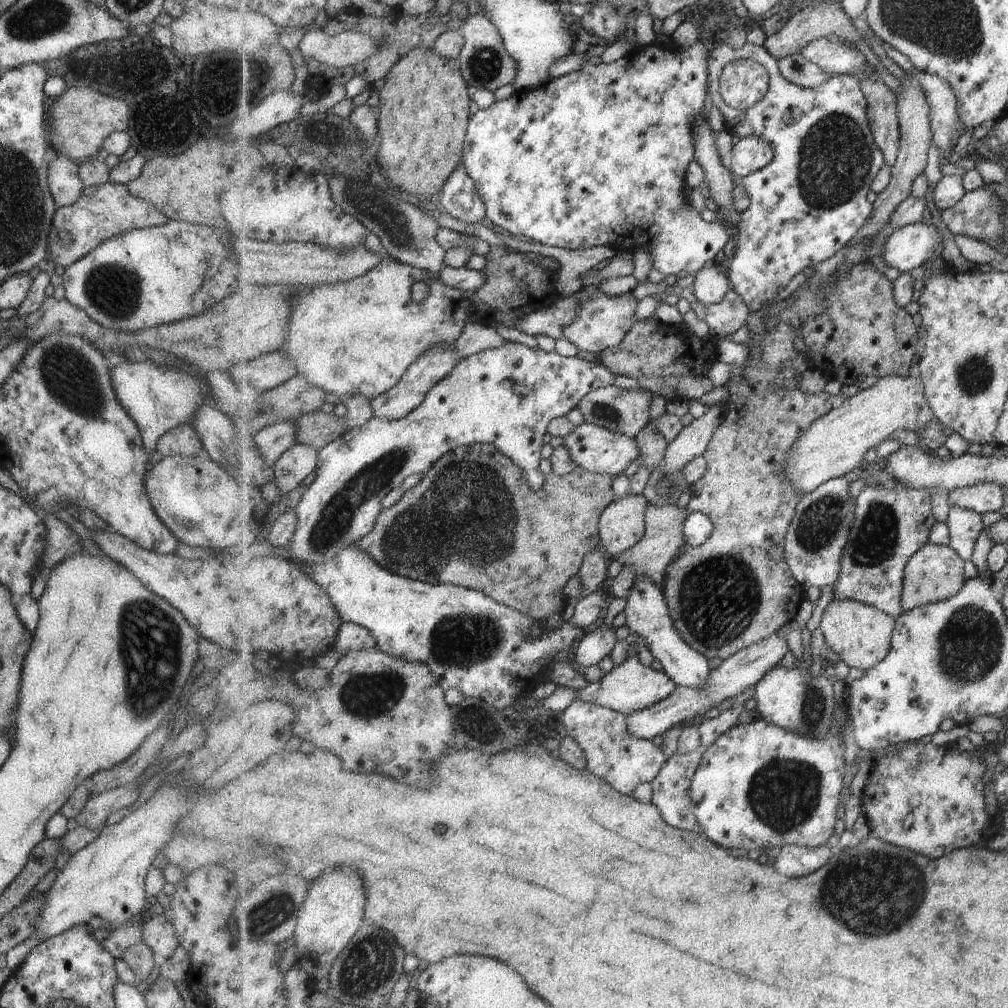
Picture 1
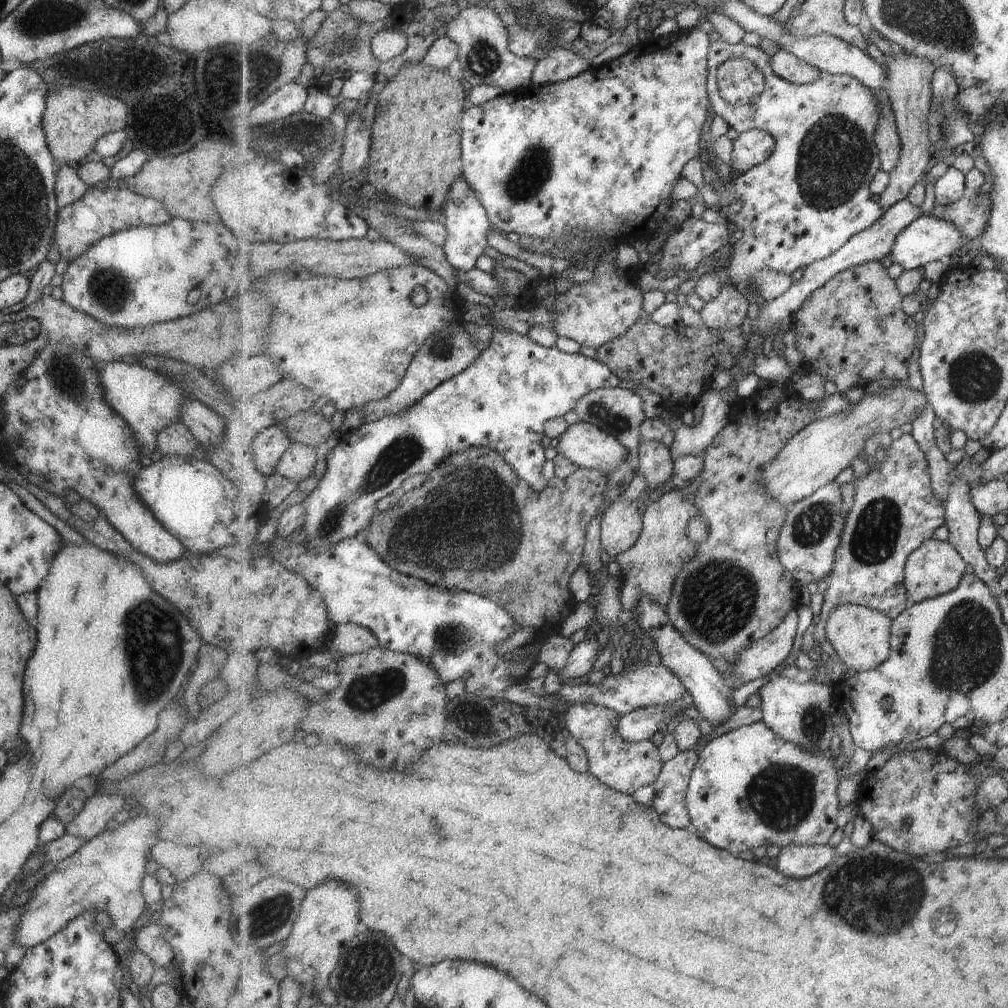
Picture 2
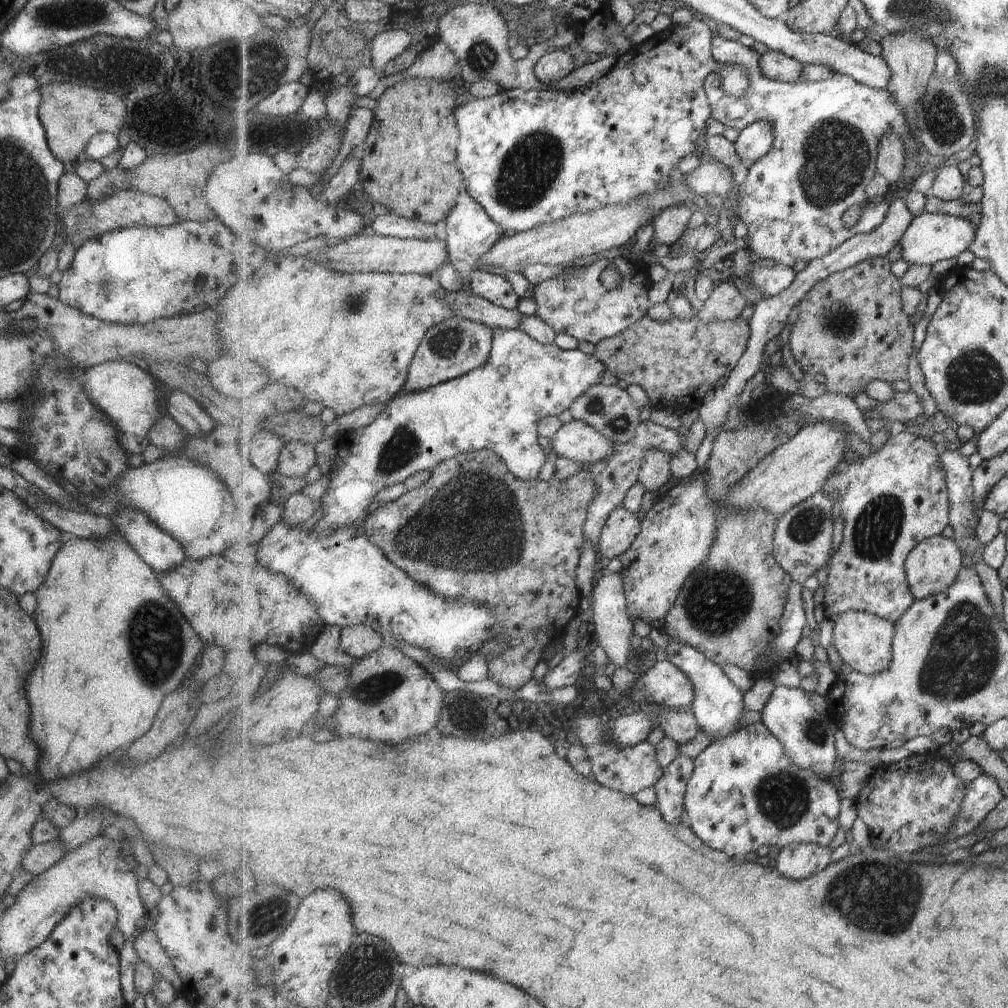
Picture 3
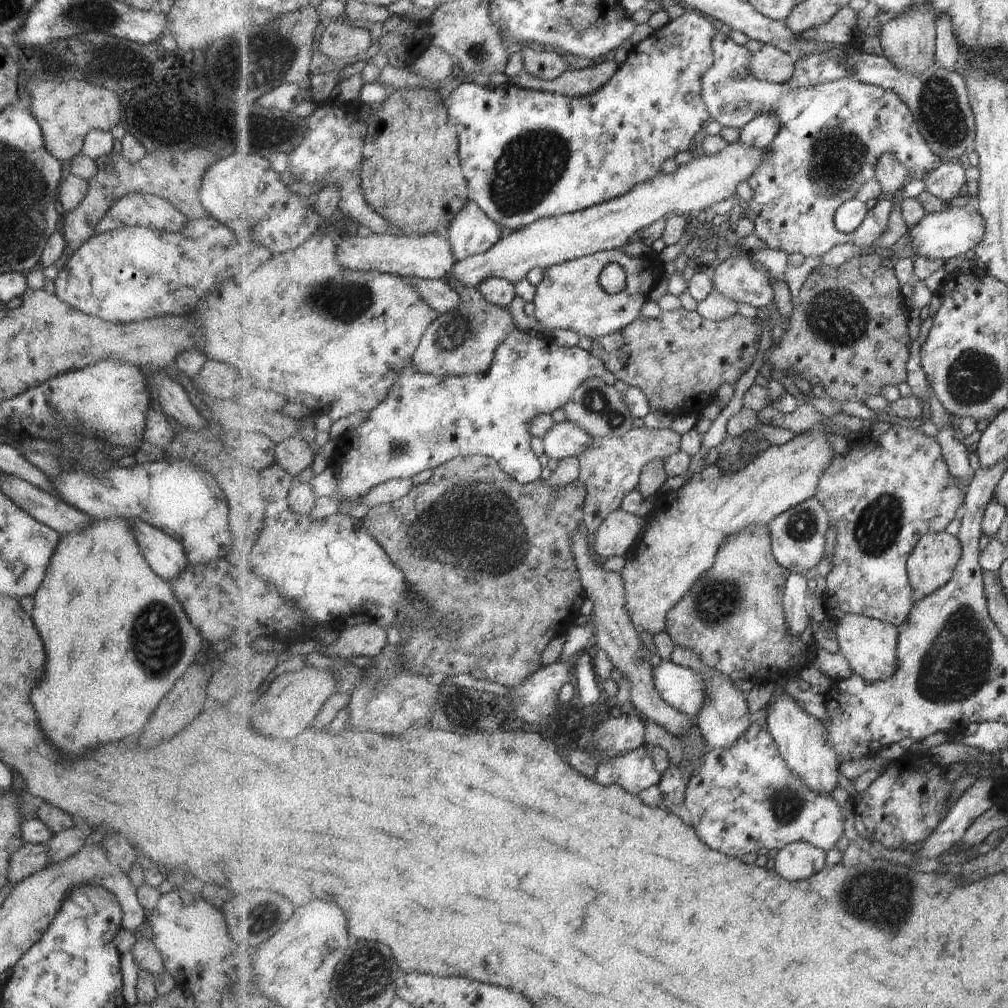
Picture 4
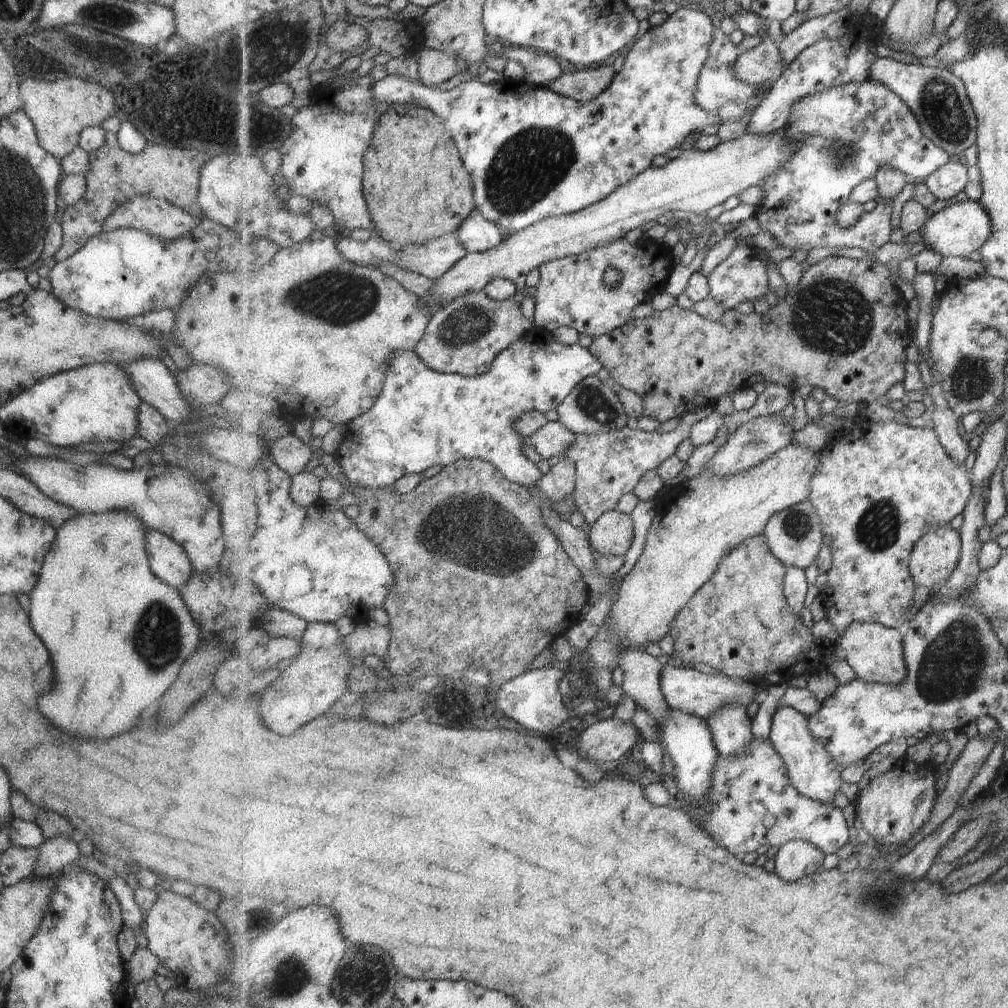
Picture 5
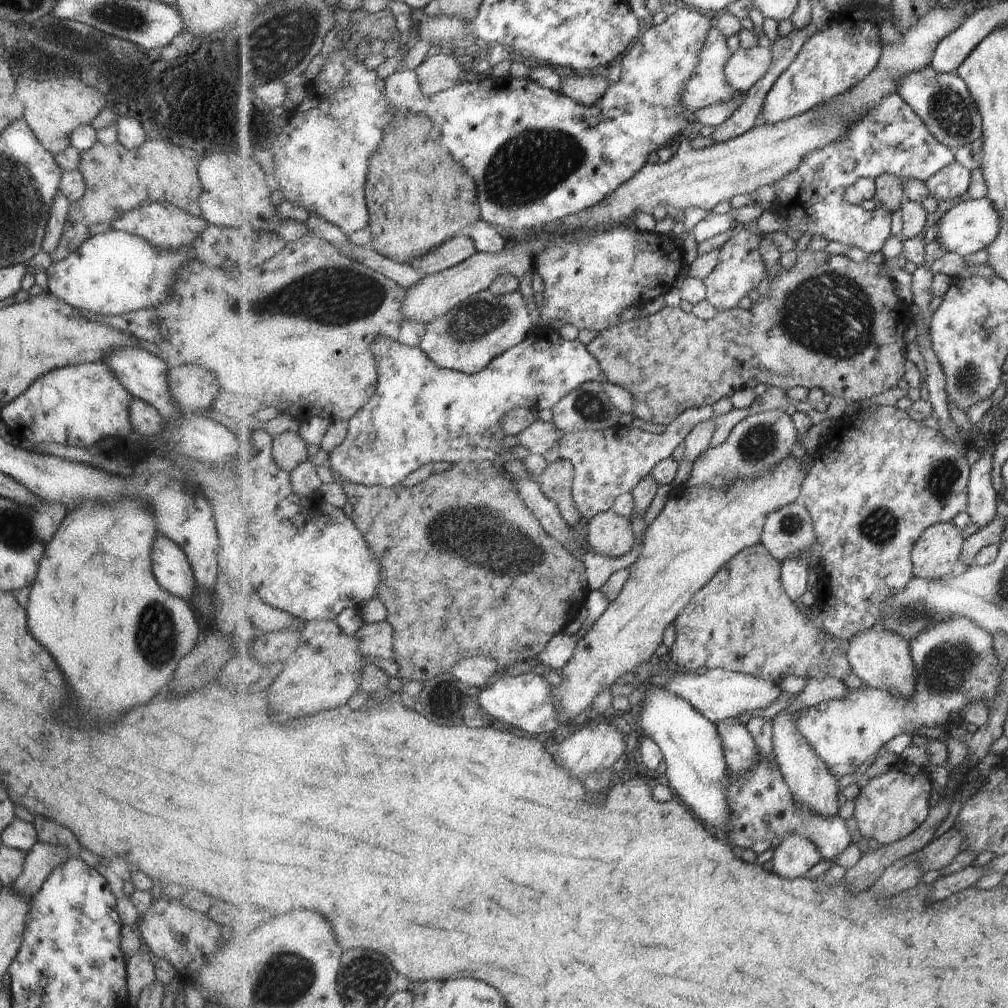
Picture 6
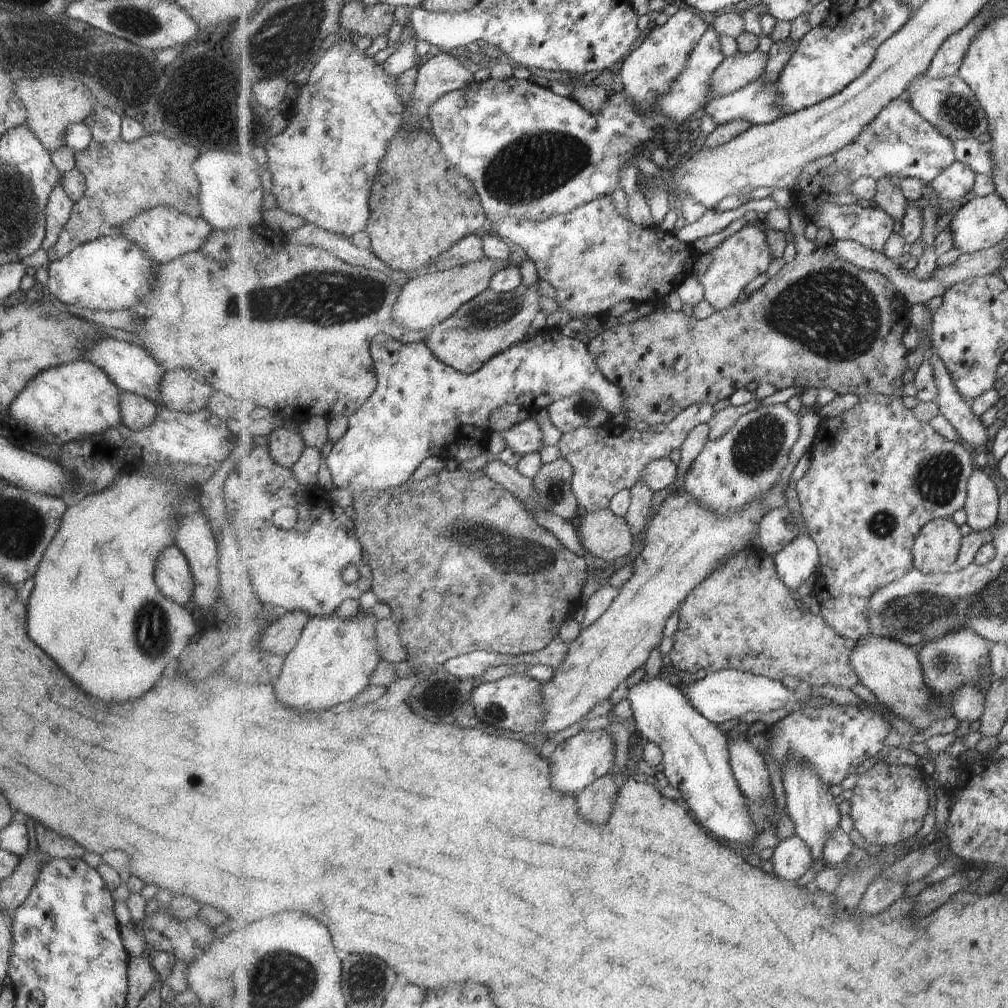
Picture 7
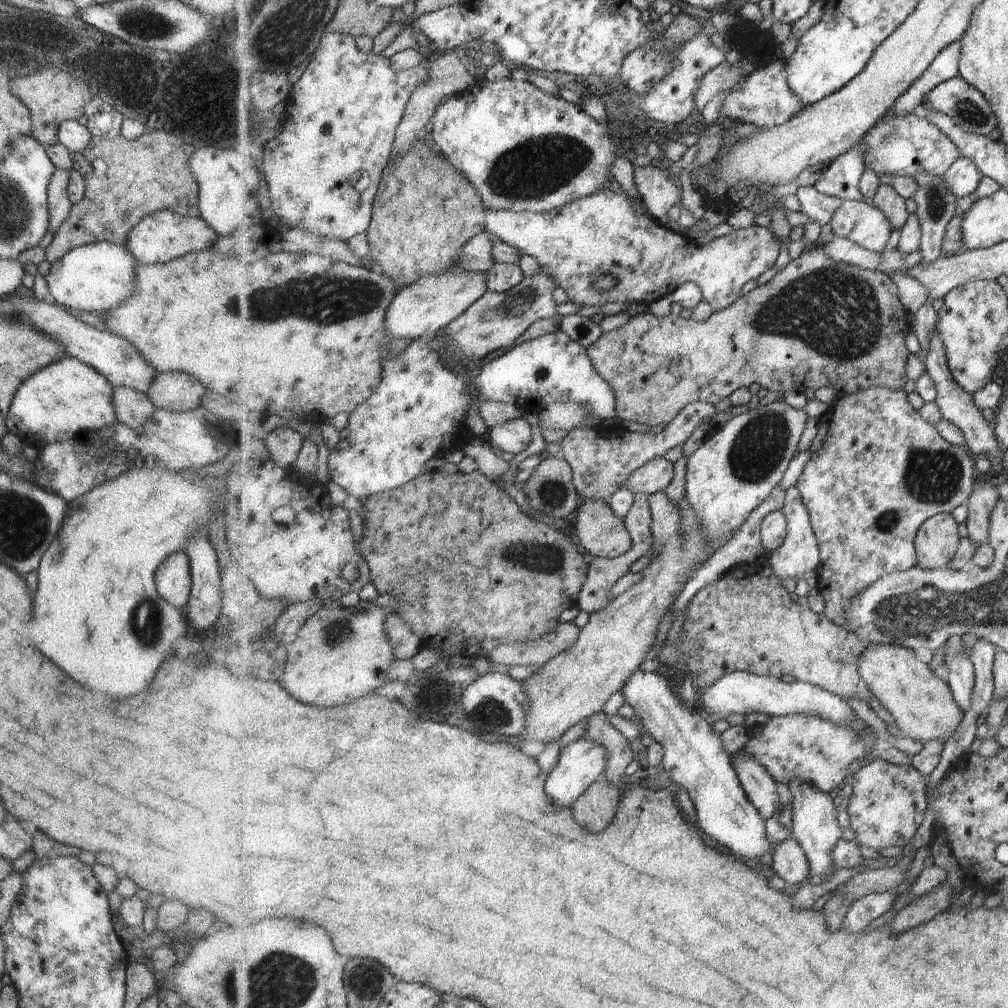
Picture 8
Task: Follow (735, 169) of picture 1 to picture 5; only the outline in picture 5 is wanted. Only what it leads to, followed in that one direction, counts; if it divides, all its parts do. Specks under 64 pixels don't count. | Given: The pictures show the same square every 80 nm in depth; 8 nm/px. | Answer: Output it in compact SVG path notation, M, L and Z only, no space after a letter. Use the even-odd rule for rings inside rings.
M853 15L850 31L842 39L823 39L807 47L789 66L785 74L774 82L768 98L750 118L748 132L752 135L772 135L787 128L790 110L806 96L840 84L858 83L869 79L870 68L878 57L871 52L878 36L869 28L865 16Z

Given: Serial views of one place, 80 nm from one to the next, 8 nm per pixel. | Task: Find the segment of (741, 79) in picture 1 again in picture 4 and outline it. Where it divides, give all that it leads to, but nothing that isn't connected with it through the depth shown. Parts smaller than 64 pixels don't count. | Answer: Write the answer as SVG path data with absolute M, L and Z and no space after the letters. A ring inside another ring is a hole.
M693 10L686 11L685 14L675 20L671 20L667 25L657 29L645 40L634 45L626 56L626 60L613 75L613 78L605 86L593 94L580 97L566 97L557 93L538 91L535 89L522 89L509 82L498 87L492 85L488 88L474 84L470 79L459 85L444 100L448 110L448 117L451 124L459 132L460 161L461 168L469 183L469 200L475 201L487 216L511 230L518 231L527 228L534 222L542 218L558 217L567 213L587 210L595 205L622 197L638 184L653 180L661 174L661 166L665 160L673 158L675 160L678 153L689 150L691 140L701 132L707 123L713 118L709 112L708 105L702 96L702 78L706 72L714 65L713 41L716 36L716 28L710 21L711 18L705 14Z

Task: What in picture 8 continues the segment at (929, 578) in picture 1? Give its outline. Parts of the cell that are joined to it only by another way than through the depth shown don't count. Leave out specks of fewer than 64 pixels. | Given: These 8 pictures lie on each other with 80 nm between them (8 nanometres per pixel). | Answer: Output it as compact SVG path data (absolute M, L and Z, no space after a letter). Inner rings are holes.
M951 513L926 520L916 536L917 566L925 570L947 569L960 547L959 523Z

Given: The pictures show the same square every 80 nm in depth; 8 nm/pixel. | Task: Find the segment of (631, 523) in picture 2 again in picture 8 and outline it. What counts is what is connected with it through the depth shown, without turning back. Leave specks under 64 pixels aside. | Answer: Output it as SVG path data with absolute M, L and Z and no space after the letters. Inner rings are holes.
M581 500L574 520L576 536L595 557L616 559L633 548L625 519L617 516L608 502Z

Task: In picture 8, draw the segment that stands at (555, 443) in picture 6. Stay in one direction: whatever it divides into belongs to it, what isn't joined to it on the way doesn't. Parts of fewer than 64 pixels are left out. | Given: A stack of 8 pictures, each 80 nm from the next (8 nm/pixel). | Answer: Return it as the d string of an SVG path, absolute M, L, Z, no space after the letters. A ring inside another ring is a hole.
M515 419L492 429L488 427L487 440L503 452L519 454L531 444L531 426L525 419Z

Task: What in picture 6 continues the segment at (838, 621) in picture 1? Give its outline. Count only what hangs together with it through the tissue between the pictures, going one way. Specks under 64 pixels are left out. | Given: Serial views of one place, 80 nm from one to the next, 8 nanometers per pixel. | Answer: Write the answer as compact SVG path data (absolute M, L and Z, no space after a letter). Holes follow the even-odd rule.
M871 627L855 635L849 642L849 662L853 673L865 686L912 699L916 691L916 666L912 661L911 646L905 637L885 627Z

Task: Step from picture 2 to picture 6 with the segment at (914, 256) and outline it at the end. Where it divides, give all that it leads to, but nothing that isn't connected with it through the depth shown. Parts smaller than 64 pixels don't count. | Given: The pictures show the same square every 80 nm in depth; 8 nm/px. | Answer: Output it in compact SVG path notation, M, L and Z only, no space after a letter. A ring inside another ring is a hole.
M987 198L968 199L956 202L939 220L936 221L936 238L942 247L949 253L957 253L961 256L975 254L994 242L1003 228L1003 217L999 210Z

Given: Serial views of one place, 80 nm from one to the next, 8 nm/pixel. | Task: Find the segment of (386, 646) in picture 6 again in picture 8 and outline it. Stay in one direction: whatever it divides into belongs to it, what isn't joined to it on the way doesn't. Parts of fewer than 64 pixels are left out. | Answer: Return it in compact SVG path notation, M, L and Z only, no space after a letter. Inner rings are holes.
M393 612L385 621L385 632L392 642L392 651L399 661L406 661L413 658L421 648L422 642L415 632L411 632L406 622Z

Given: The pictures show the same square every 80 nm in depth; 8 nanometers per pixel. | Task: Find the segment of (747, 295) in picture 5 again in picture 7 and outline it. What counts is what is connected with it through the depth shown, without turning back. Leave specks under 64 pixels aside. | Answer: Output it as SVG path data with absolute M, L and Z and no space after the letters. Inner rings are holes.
M745 224L740 231L723 240L714 250L709 252L712 261L703 273L697 277L704 286L705 299L717 311L727 310L732 307L741 292L761 274L769 270L769 263L774 258L768 243L768 231L761 224Z

